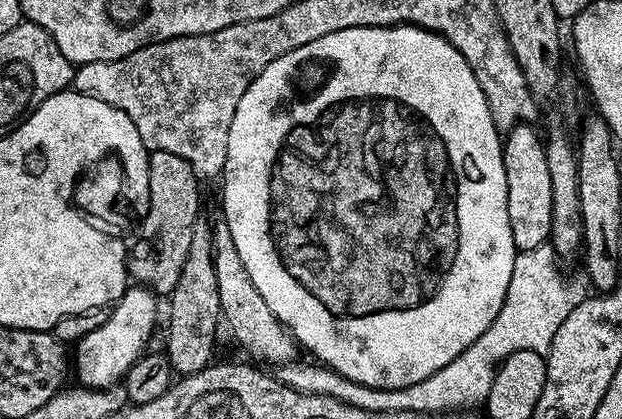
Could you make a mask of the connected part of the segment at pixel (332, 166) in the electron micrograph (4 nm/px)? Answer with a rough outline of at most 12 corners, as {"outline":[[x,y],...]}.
{"outline":[[340,29],[228,129],[224,222],[319,364],[496,321],[500,132],[440,35]]}

